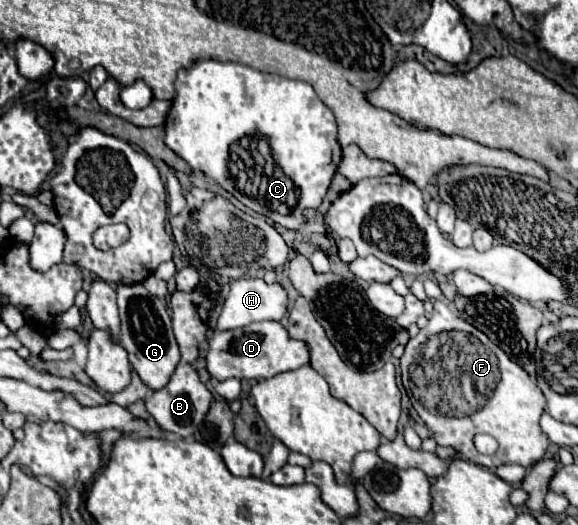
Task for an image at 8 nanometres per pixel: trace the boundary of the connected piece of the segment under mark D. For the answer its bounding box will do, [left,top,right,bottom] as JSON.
[207,321,309,379]

